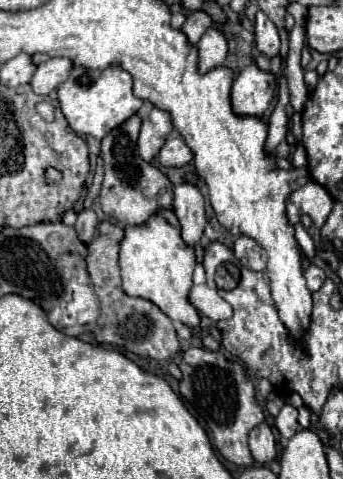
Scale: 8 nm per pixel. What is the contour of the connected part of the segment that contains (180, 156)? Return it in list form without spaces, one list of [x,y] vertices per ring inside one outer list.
[[[172,130],[172,134],[168,136],[166,144],[162,146],[158,158],[162,166],[184,166],[192,160],[192,150],[186,146],[186,142],[182,140],[178,130]]]

